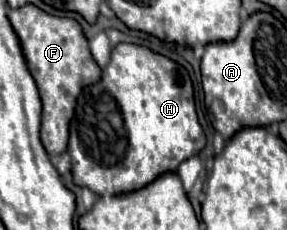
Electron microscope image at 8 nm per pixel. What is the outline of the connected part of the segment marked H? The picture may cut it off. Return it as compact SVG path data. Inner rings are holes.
M119 44L97 84L85 88L71 120L69 156L73 180L97 196L129 194L145 188L205 148L197 120L193 86L185 68L135 44Z

